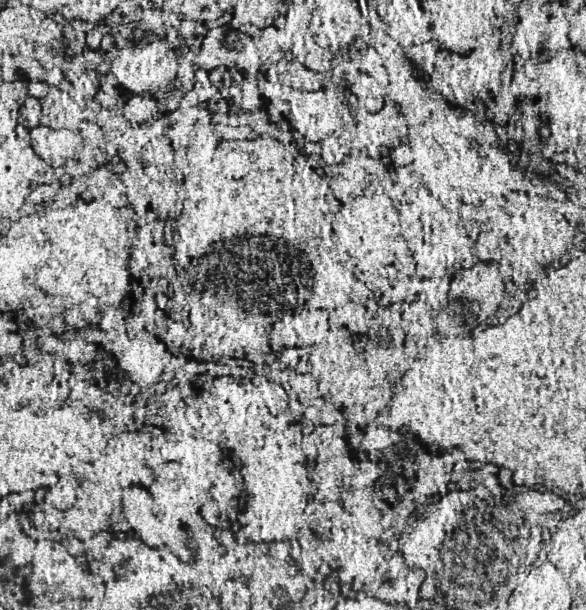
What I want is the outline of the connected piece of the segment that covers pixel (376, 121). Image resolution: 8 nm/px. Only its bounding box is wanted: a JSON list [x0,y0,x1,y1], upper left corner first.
[370,102,408,150]

